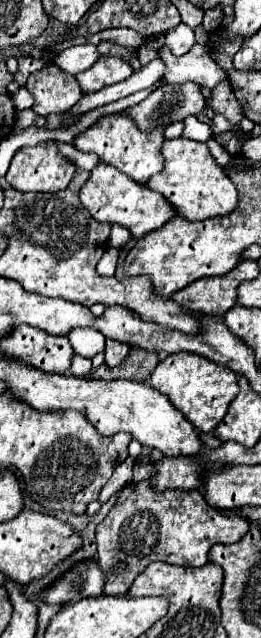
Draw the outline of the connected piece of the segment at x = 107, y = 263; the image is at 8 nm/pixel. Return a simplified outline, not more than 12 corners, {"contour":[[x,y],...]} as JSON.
{"contour":[[108,247],[98,263],[98,273],[114,275],[118,249]]}

